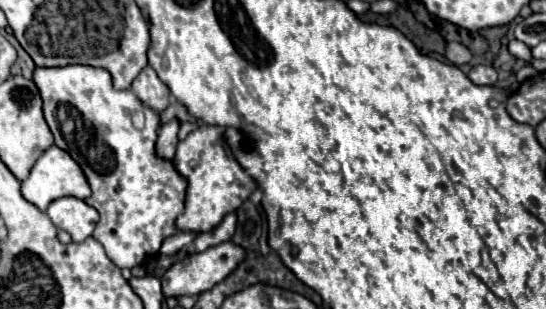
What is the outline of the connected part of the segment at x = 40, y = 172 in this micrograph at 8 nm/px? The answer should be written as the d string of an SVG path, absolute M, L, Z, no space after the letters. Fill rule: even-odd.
M52 145L50 149L46 149L42 153L42 157L34 163L30 177L26 181L22 181L22 195L26 201L30 201L32 205L36 205L40 211L46 211L46 207L60 197L78 197L78 199L86 199L90 195L90 185L84 177L84 171L80 169L80 165L72 159L72 155L56 145Z

